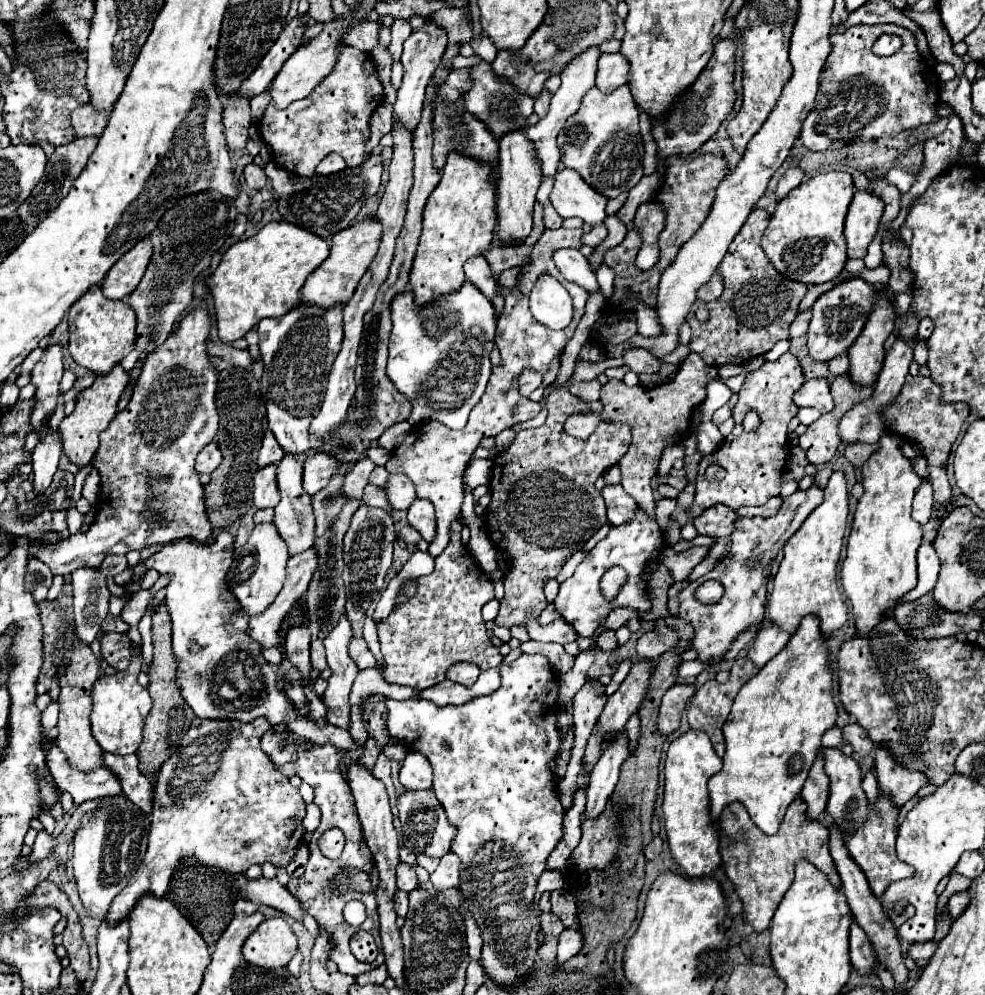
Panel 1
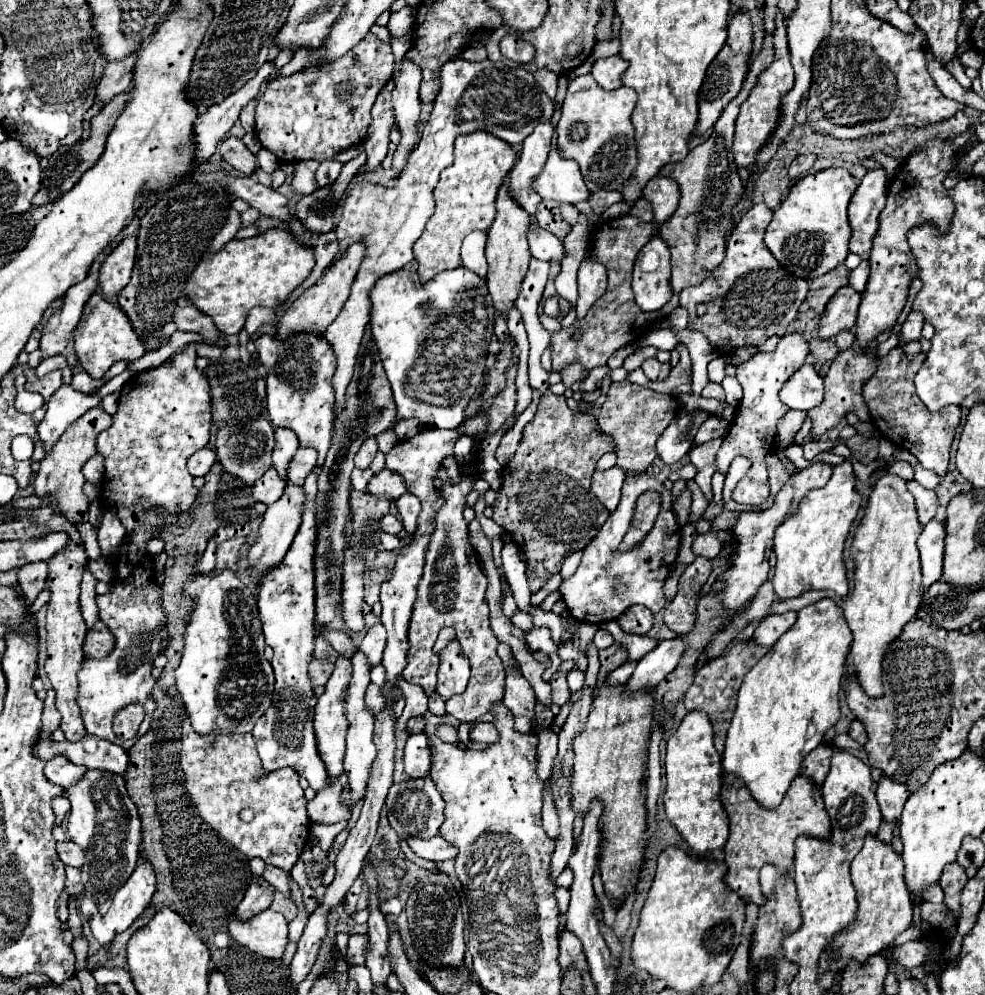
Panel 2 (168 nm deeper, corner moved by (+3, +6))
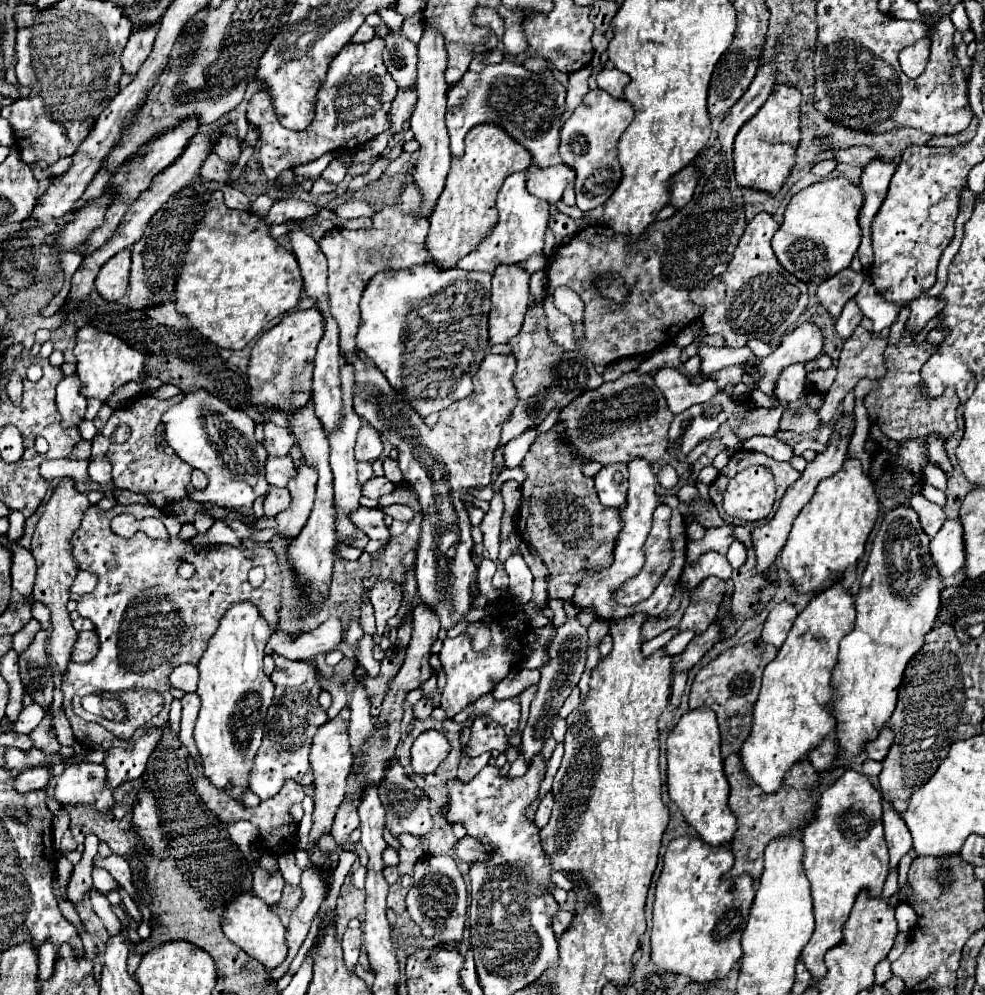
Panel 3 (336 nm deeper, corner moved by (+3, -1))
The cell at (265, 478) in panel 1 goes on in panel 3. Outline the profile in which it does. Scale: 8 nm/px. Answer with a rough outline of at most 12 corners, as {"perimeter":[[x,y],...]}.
{"perimeter":[[271,488],[265,516],[277,516],[291,504],[287,488]]}

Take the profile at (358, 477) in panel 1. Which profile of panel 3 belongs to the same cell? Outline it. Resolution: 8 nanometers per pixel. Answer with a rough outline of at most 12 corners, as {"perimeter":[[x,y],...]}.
{"perimeter":[[363,424],[357,434],[355,460],[377,460],[383,452],[379,434]]}

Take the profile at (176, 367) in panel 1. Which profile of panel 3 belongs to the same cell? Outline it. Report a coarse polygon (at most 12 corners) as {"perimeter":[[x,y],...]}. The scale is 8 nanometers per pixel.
{"perimeter":[[141,394],[113,410],[101,434],[131,426],[107,456],[113,482],[137,494],[187,498],[193,466],[165,454],[161,416],[181,398]]}

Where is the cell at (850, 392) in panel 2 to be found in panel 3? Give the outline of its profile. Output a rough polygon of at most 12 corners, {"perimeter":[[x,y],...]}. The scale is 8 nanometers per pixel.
{"perimeter":[[857,326],[819,410],[829,422],[861,378],[883,378],[887,338]]}

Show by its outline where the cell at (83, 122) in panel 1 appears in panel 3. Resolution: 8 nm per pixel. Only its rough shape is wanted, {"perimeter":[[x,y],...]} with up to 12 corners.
{"perimeter":[[159,22],[131,34],[123,54],[123,70],[135,74],[153,48]]}

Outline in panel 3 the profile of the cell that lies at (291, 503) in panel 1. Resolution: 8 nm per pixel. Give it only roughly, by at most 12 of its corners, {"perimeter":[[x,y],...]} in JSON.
{"perimeter":[[265,422],[265,450],[287,456],[295,438],[289,430]]}

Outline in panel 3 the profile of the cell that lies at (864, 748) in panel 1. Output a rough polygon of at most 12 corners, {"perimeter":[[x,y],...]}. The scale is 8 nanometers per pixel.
{"perimeter":[[885,726],[875,742],[865,746],[871,760],[881,762],[887,756],[893,730]]}

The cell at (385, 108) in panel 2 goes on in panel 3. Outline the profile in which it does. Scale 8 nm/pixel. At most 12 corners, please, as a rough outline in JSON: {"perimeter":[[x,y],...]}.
{"perimeter":[[415,86],[397,92],[391,106],[391,130],[401,132],[415,110]]}

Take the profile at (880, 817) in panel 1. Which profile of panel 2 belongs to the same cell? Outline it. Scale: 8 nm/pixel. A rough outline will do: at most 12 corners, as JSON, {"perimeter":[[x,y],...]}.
{"perimeter":[[867,835],[851,861],[857,919],[831,943],[837,977],[911,925],[901,855]]}

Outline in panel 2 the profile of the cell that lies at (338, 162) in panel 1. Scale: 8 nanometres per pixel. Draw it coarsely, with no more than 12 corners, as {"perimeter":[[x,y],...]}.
{"perimeter":[[337,159],[323,161],[317,169],[317,187],[339,177],[341,165]]}

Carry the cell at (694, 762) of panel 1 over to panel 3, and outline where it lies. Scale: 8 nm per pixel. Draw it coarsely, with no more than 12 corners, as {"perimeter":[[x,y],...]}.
{"perimeter":[[685,712],[667,736],[667,788],[711,846],[729,842],[719,726]]}

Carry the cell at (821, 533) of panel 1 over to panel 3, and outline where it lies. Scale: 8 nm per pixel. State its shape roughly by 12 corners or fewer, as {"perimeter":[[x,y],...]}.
{"perimeter":[[857,458],[819,482],[781,564],[801,592],[857,564],[879,498]]}

